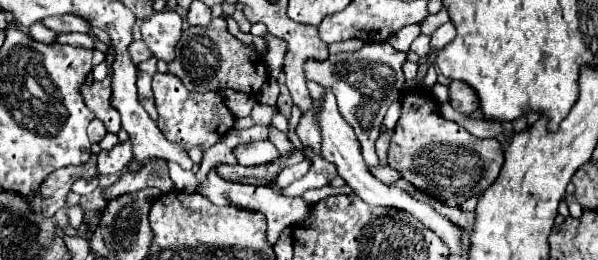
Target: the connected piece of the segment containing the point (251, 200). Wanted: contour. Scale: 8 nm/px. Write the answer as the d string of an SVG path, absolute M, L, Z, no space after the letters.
M215 171L209 173L207 181L198 185L196 192L209 197L209 201L215 205L234 205L239 209L263 213L267 217L267 241L269 243L275 243L285 227L303 221L303 217L307 217L307 213L311 213L311 205L303 197L285 197L279 191L271 189L269 185L249 185L223 181Z

